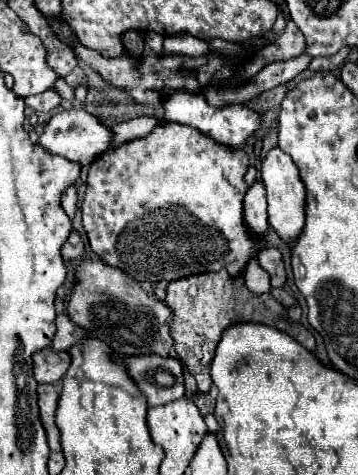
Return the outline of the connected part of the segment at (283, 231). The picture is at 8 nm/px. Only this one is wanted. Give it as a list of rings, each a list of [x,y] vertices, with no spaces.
[[[279,147],[269,151],[261,165],[261,179],[267,187],[267,215],[269,215],[269,227],[283,239],[285,245],[295,243],[305,227],[305,185],[299,177],[299,171],[291,157],[283,153]]]

